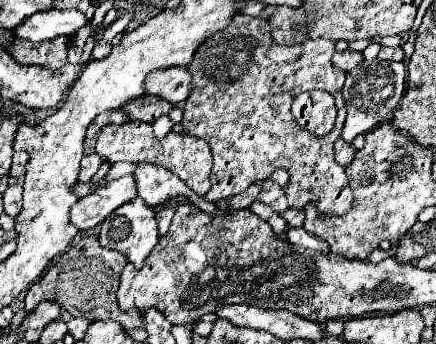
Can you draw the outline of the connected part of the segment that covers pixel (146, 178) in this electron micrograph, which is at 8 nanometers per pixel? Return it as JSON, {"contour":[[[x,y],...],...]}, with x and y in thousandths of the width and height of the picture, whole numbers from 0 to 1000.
{"contour":[[[319,474],[305,512],[317,535],[317,570],[351,605],[381,581],[422,567],[438,590],[479,625],[514,628],[537,616],[532,608],[507,610],[470,584],[466,573],[440,558],[417,523],[378,488],[342,474]]]}

